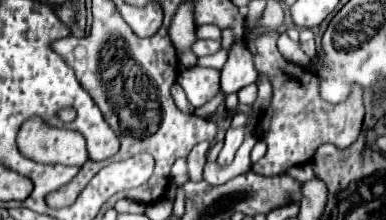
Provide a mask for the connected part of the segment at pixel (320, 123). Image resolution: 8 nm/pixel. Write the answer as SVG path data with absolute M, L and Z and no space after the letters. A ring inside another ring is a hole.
M267 32L267 34L245 34L247 42L255 42L255 66L259 70L259 74L267 74L271 84L273 84L273 98L271 98L271 106L269 110L263 114L263 118L259 120L257 126L257 134L259 138L263 138L267 142L267 154L253 164L253 172L261 174L261 176L277 176L281 172L285 172L291 166L297 164L305 164L311 160L311 156L315 154L317 146L331 142L339 148L345 148L349 144L353 144L357 140L357 136L361 134L361 126L363 126L363 90L359 86L353 88L351 96L341 102L341 104L329 104L323 102L319 98L319 82L317 78L307 72L305 68L287 62L275 42L277 42L279 34L277 32Z

